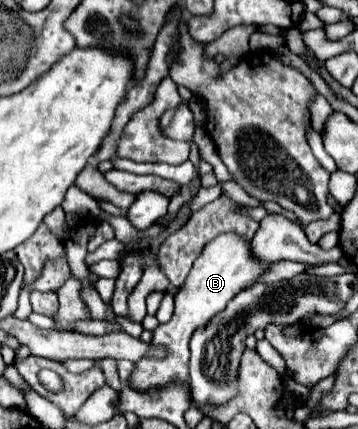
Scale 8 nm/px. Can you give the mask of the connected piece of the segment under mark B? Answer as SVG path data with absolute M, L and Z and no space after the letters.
M227 232L219 234L215 240L207 242L205 248L201 250L199 258L195 260L187 280L175 294L175 312L173 318L167 324L161 324L153 332L153 344L165 346L171 354L165 360L139 360L135 372L131 374L131 388L135 390L149 390L149 388L159 388L165 386L171 380L183 380L189 384L189 370L187 370L187 360L189 360L189 338L193 330L199 326L207 324L211 316L221 312L227 302L245 286L255 284L271 264L259 264L259 260L251 260L251 242L237 234L237 232Z

